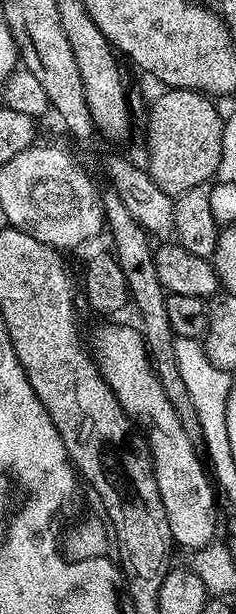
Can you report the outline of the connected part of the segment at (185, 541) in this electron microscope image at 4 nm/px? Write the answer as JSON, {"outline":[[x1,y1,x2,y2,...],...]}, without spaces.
{"outline":[[130,326,100,327,94,334,92,357,98,364,98,371,114,390,116,400,120,400,120,408,124,408,126,416,140,427,150,444,156,488,160,488,160,500,164,500,164,512,168,512,168,528,174,537,175,547,183,546,187,552,193,552,209,546,215,541,217,534,214,533,218,530,216,486,200,457,195,439,180,424,180,416,164,392,150,354,146,351,141,329,134,327,133,330]]}

